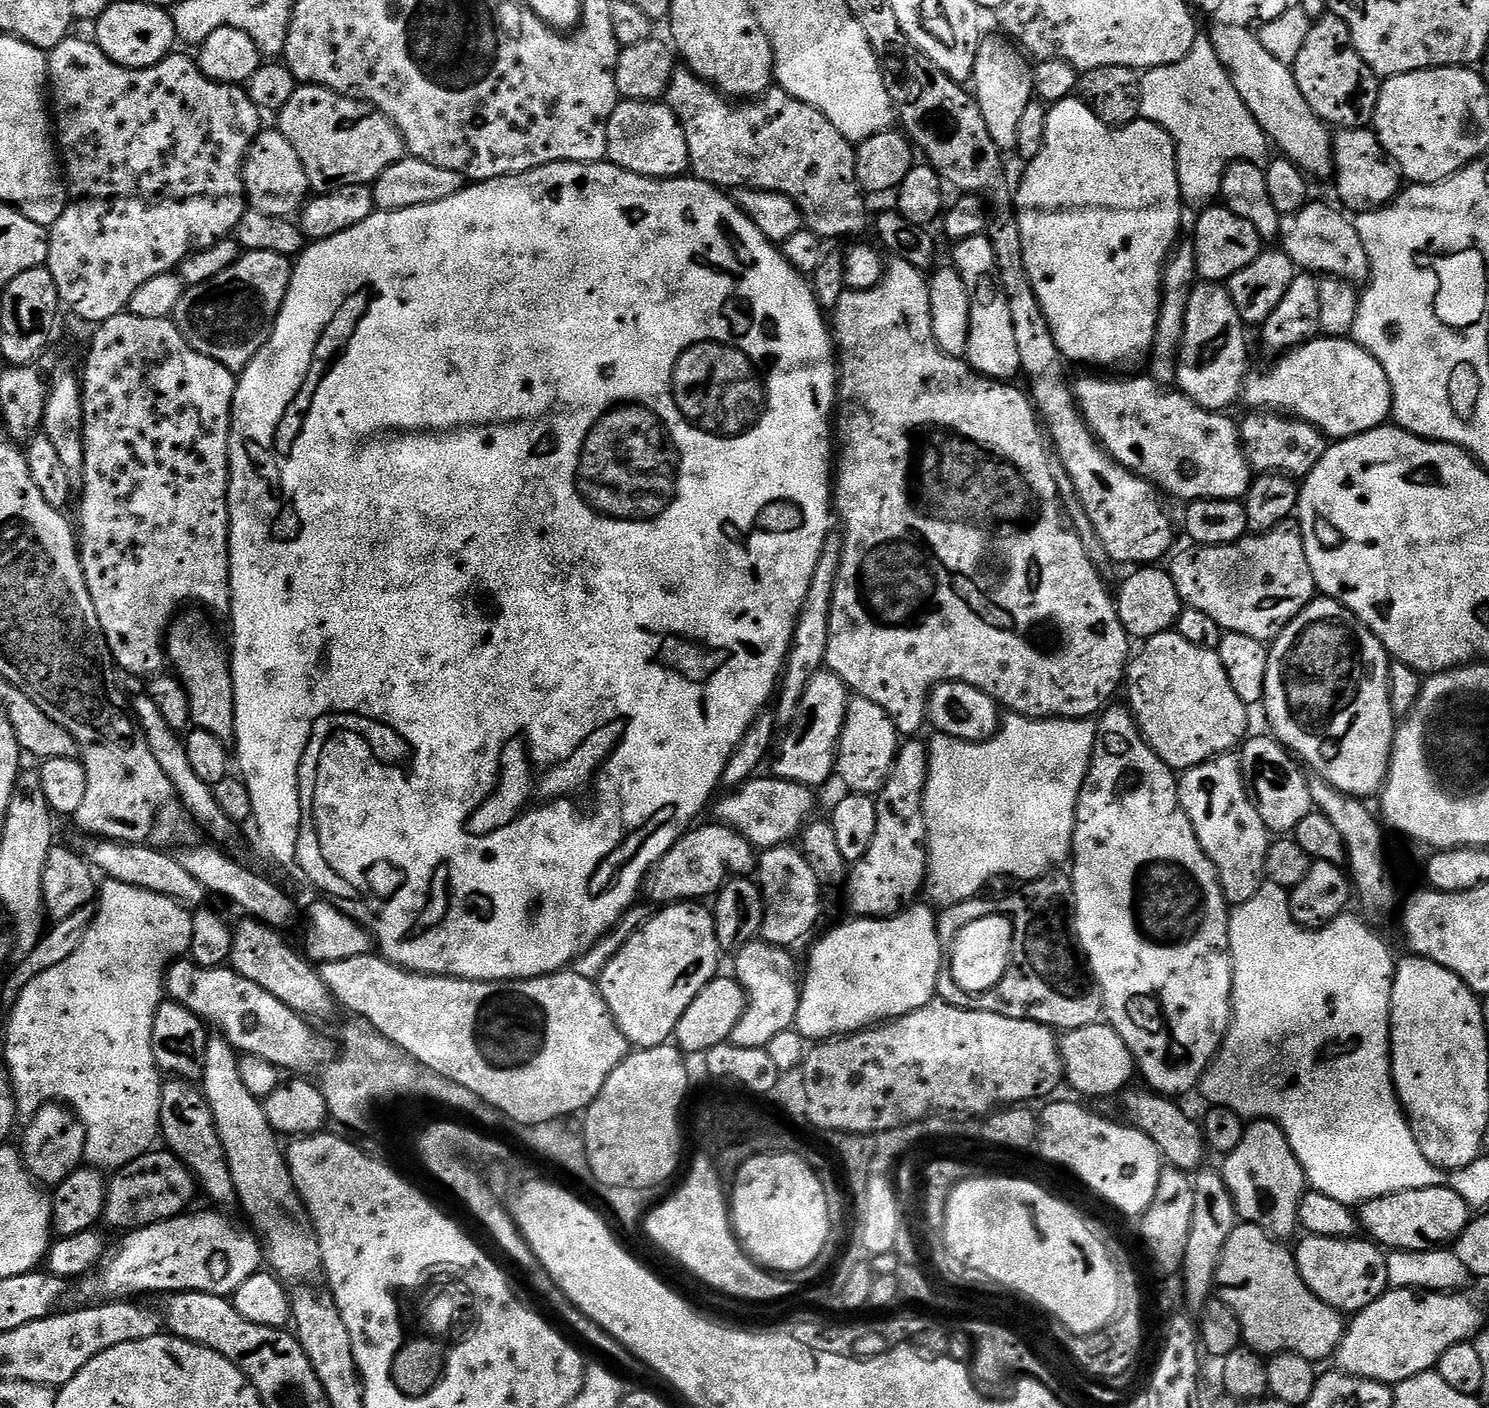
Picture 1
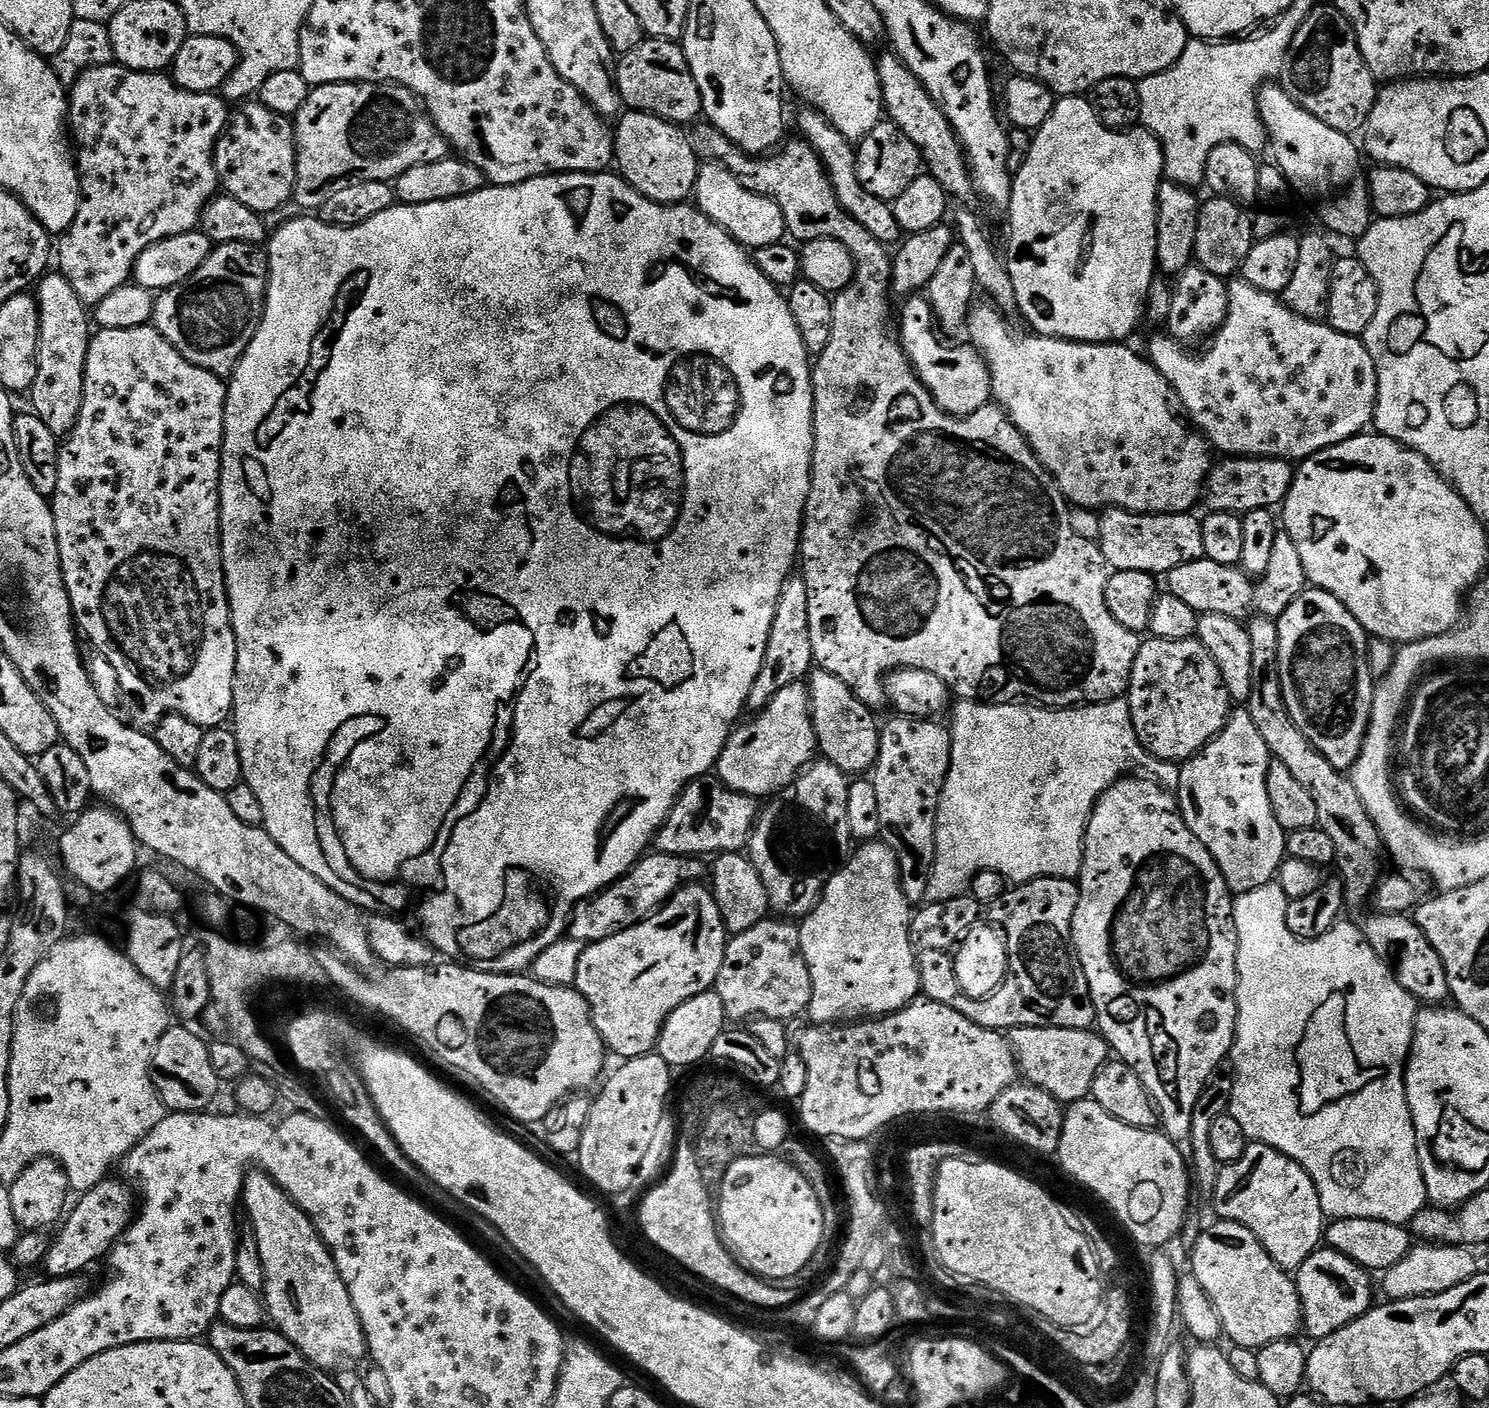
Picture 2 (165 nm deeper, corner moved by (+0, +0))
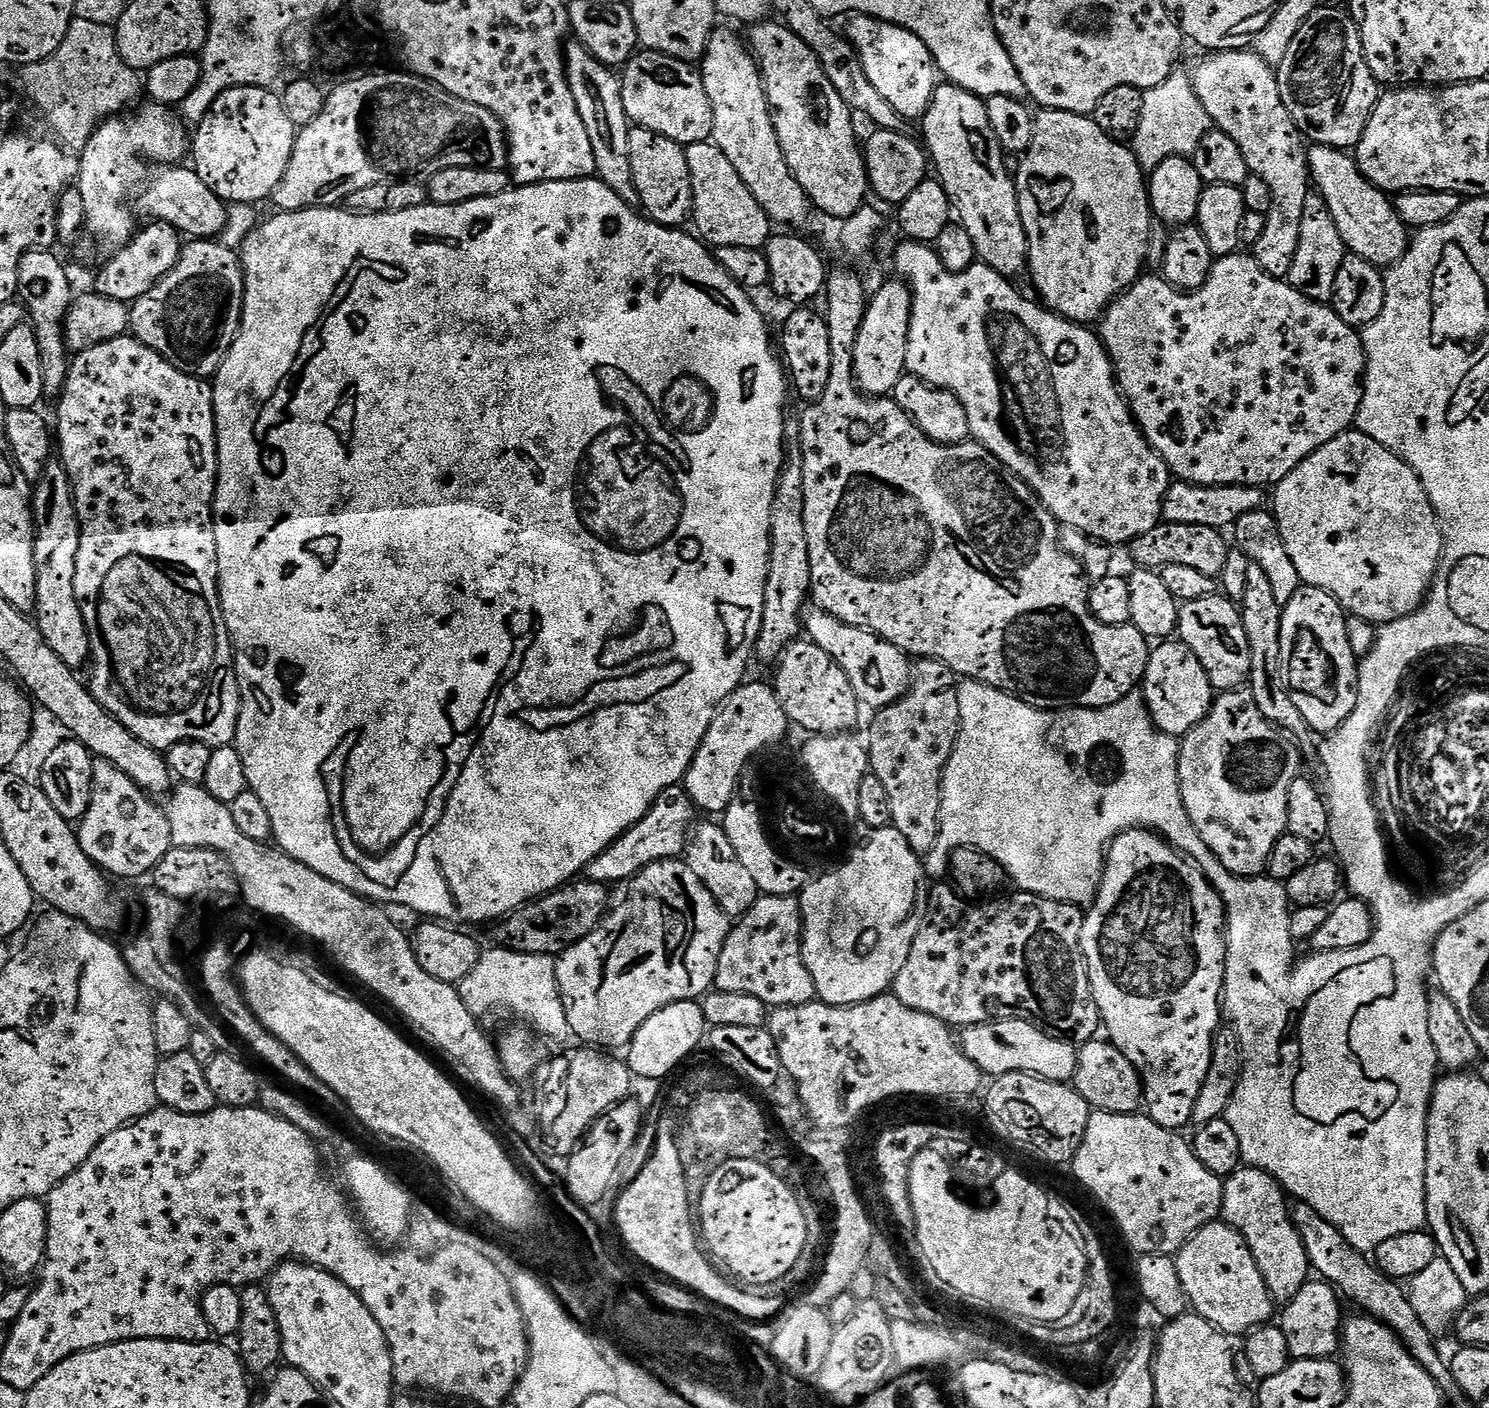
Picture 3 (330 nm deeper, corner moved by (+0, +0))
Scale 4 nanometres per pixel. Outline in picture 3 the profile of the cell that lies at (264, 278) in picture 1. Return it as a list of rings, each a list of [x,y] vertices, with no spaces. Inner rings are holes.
[[[216,238],[189,239],[180,249],[180,260],[174,270],[170,270],[154,290],[135,300],[130,308],[131,335],[166,358],[170,366],[201,378],[212,378],[219,372],[228,351],[234,346],[240,332],[240,319],[244,317],[244,266],[237,249],[227,248],[220,242]]]

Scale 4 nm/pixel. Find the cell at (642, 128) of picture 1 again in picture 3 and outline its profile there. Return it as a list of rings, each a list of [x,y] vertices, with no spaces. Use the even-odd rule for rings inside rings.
[[[632,126],[629,130],[630,140],[630,161],[631,169],[633,171],[634,186],[637,187],[638,194],[640,195],[639,207],[643,209],[649,220],[654,220],[658,224],[665,224],[667,228],[674,228],[683,225],[683,220],[686,221],[692,214],[692,187],[690,186],[690,166],[686,166],[686,154],[684,153],[685,145],[674,142],[670,138],[666,138],[662,134],[658,134],[654,130],[646,130],[645,128],[637,128]]]

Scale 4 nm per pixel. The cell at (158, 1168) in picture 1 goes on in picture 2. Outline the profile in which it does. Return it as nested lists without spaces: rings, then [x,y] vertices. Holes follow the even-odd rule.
[[[120,1178],[98,1182],[94,1190],[83,1193],[77,1200],[80,1201],[77,1204],[75,1201],[63,1217],[58,1228],[60,1233],[57,1231],[53,1235],[51,1248],[42,1265],[51,1279],[59,1276],[78,1276],[87,1273],[91,1264],[96,1264],[99,1260],[101,1263],[117,1240],[122,1238],[124,1231],[131,1226],[138,1212],[138,1200],[134,1195],[133,1185]]]

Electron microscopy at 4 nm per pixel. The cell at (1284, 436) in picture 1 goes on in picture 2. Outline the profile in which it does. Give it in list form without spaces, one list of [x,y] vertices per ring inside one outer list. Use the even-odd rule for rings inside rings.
[[[1261,456],[1224,458],[1213,467],[1206,485],[1208,512],[1229,512],[1243,517],[1254,510],[1276,510],[1283,505],[1292,485],[1294,468],[1287,460]]]

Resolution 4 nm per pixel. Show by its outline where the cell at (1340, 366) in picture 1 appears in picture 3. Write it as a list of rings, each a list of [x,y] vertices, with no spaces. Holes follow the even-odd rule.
[[[1252,254],[1219,257],[1212,265],[1210,278],[1206,278],[1206,282],[1193,292],[1175,288],[1160,274],[1141,275],[1140,279],[1134,281],[1104,313],[1098,324],[1098,335],[1112,360],[1116,382],[1124,393],[1124,399],[1128,401],[1128,408],[1136,424],[1153,450],[1164,459],[1173,477],[1176,480],[1185,480],[1188,484],[1202,486],[1237,484],[1255,488],[1278,485],[1282,482],[1282,478],[1286,478],[1286,474],[1290,474],[1303,460],[1310,458],[1314,450],[1326,446],[1326,442],[1338,438],[1355,425],[1356,415],[1364,397],[1364,372],[1368,369],[1368,360],[1364,357],[1364,341],[1361,333],[1346,322],[1342,322],[1335,308],[1306,298],[1301,292],[1294,290],[1294,286],[1289,284],[1287,279],[1279,280],[1266,274],[1266,270],[1258,266],[1255,255]]]

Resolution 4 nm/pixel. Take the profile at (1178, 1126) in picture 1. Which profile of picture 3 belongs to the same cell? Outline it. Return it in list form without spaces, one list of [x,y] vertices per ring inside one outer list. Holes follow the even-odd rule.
[[[1107,1038],[1088,1040],[1079,1045],[1078,1066],[1071,1083],[1078,1094],[1086,1098],[1089,1109],[1097,1112],[1135,1116],[1145,1107],[1144,1083],[1140,1072],[1130,1062],[1130,1058],[1126,1058],[1126,1054],[1122,1054],[1122,1050],[1118,1050],[1118,1046],[1114,1046]]]

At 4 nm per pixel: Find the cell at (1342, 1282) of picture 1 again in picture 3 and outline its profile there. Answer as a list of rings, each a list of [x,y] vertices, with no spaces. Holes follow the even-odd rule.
[[[1309,1279],[1308,1283],[1298,1290],[1298,1294],[1288,1304],[1283,1305],[1278,1323],[1282,1334],[1286,1334],[1286,1346],[1290,1350],[1292,1360],[1326,1360],[1335,1357],[1342,1348],[1342,1319],[1340,1320],[1340,1304],[1342,1297],[1327,1280]]]

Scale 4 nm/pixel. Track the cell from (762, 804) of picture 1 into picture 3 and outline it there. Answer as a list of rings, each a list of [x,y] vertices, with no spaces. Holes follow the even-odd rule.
[[[683,786],[664,788],[662,794],[650,806],[650,810],[630,830],[626,830],[613,844],[606,846],[598,858],[591,860],[586,869],[587,879],[615,886],[631,882],[646,866],[659,860],[674,860],[685,855],[690,833],[698,820],[698,809],[686,794]]]

